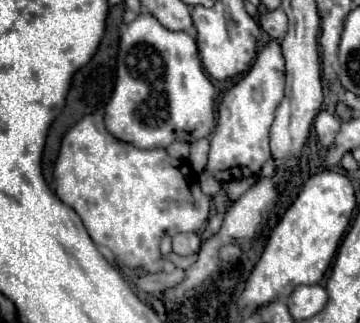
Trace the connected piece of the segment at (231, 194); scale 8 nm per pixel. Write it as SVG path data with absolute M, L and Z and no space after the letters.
M247 177L245 181L231 181L231 183L225 183L225 185L223 185L223 193L227 195L229 203L233 203L233 201L237 201L255 181L257 181L257 177Z

